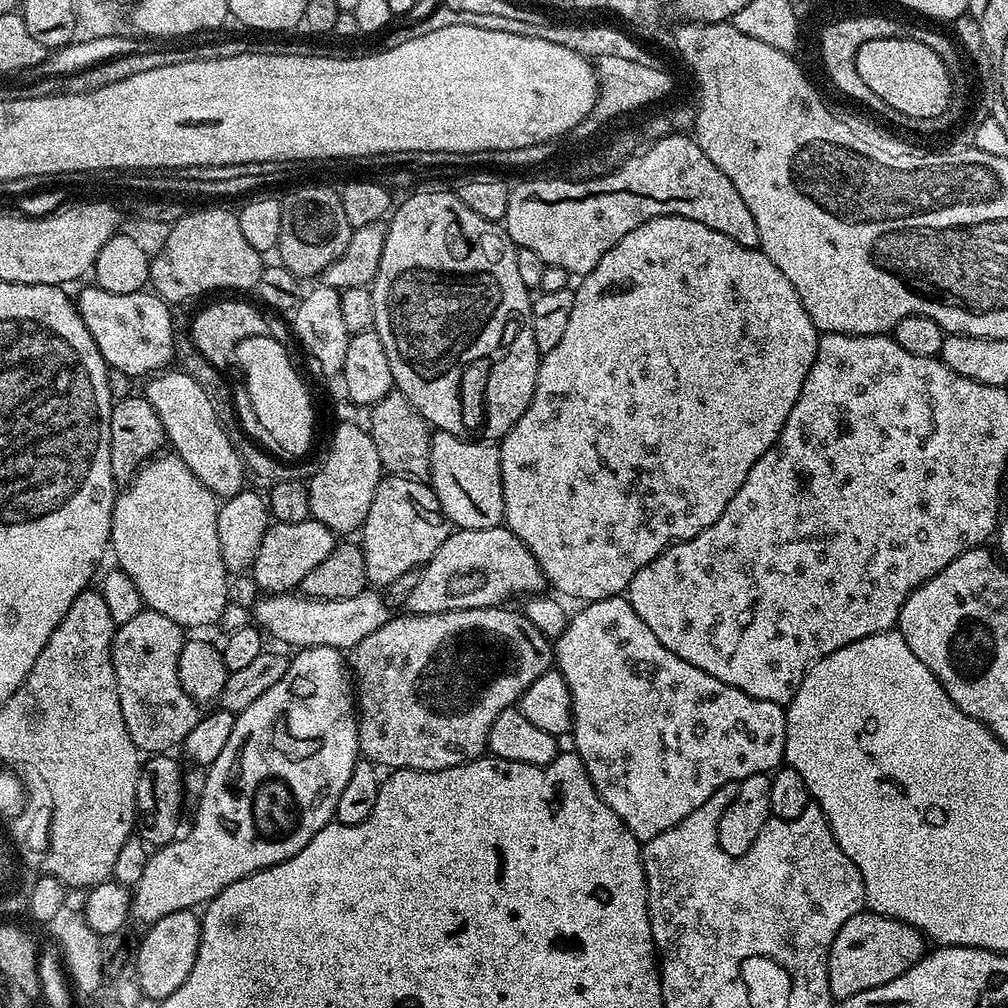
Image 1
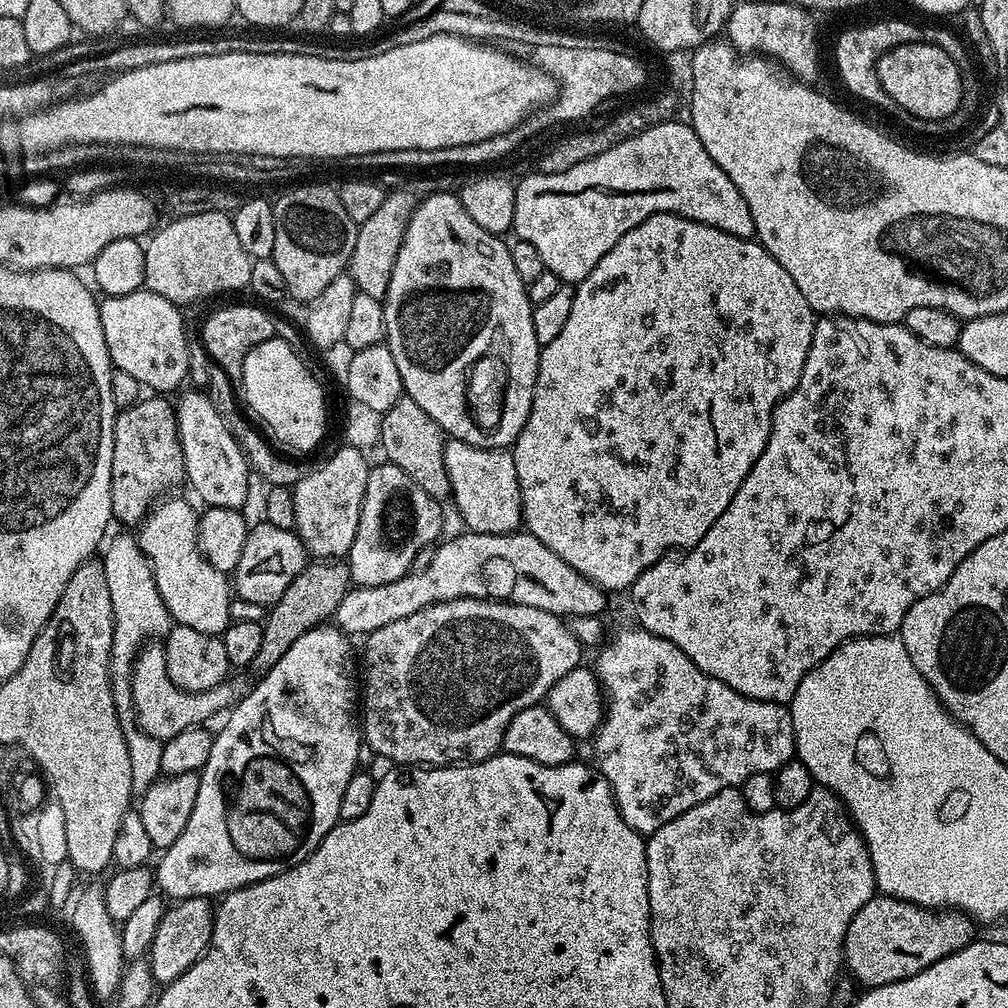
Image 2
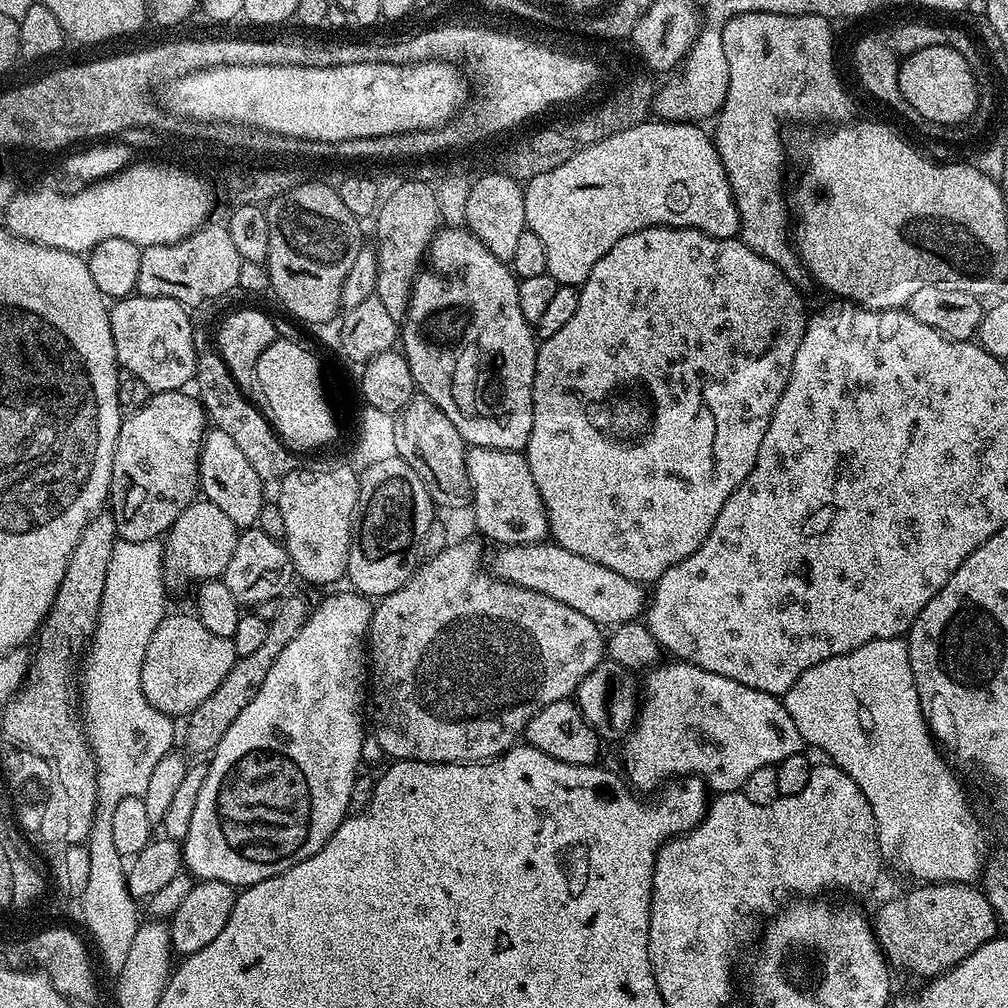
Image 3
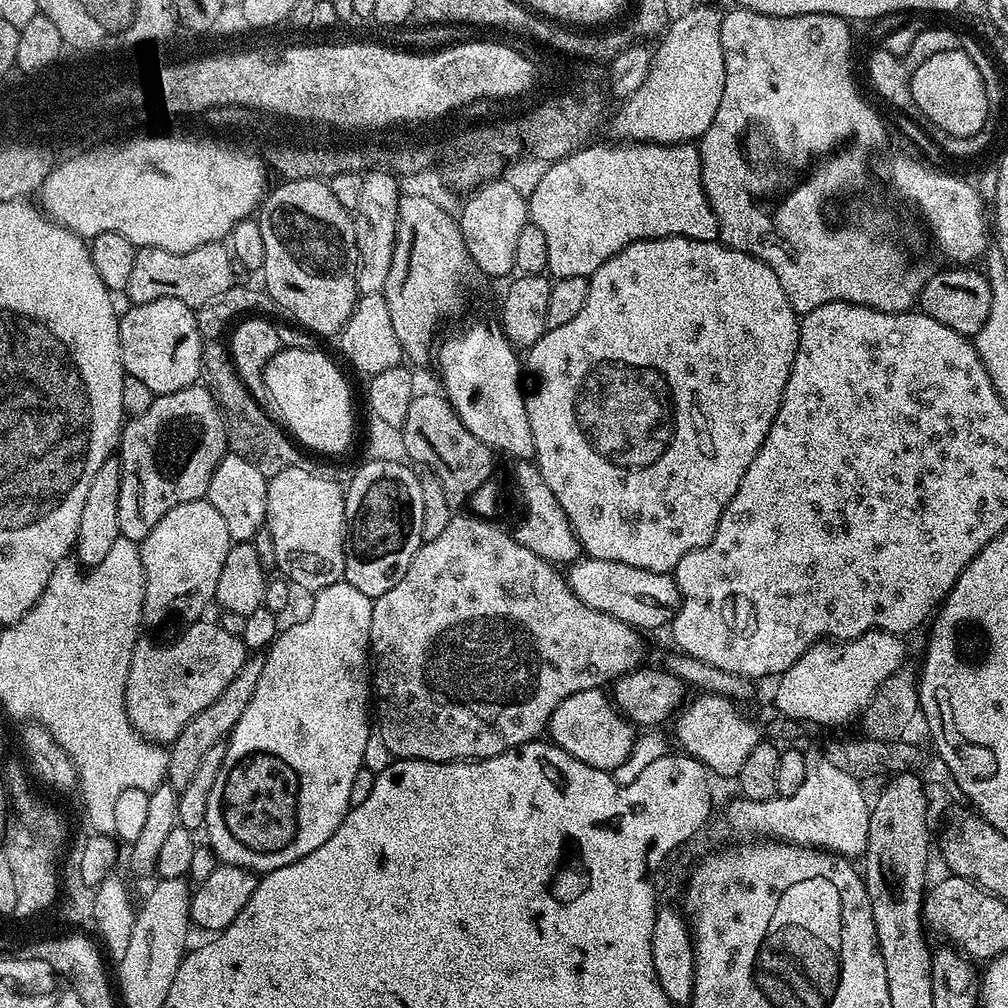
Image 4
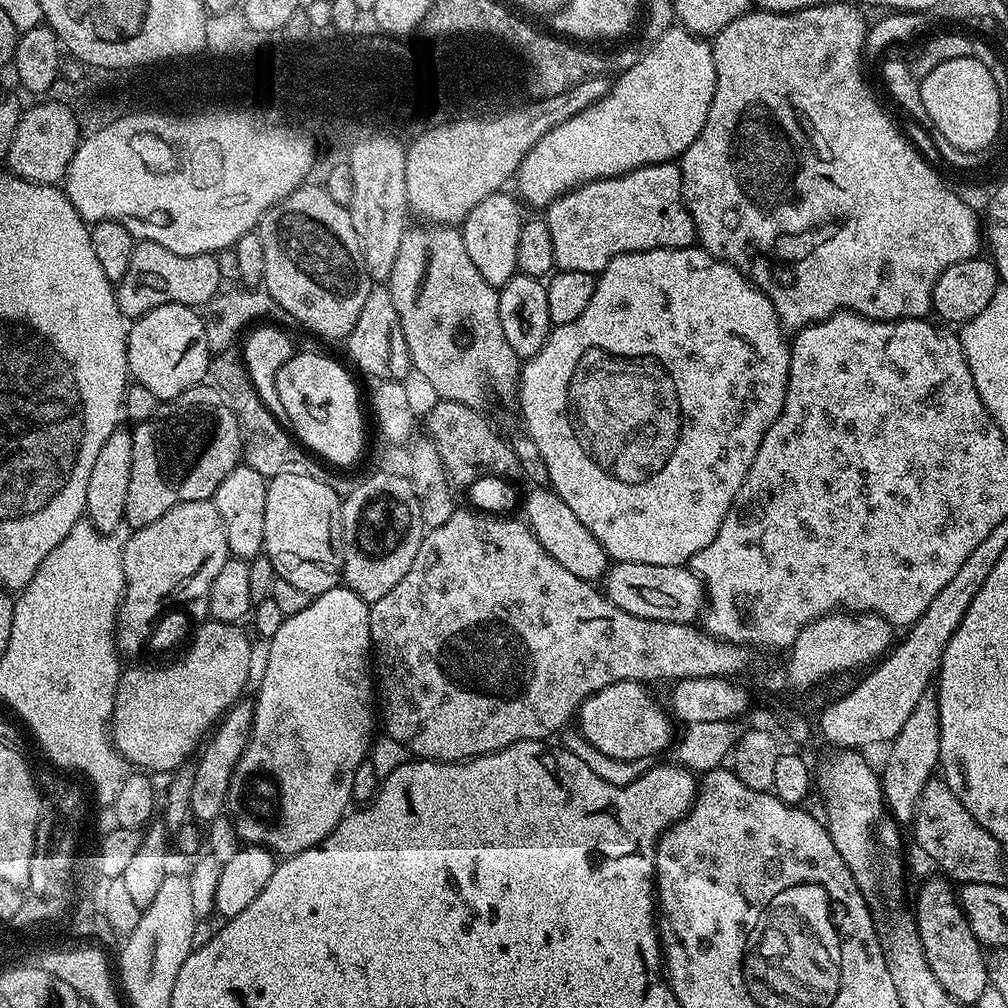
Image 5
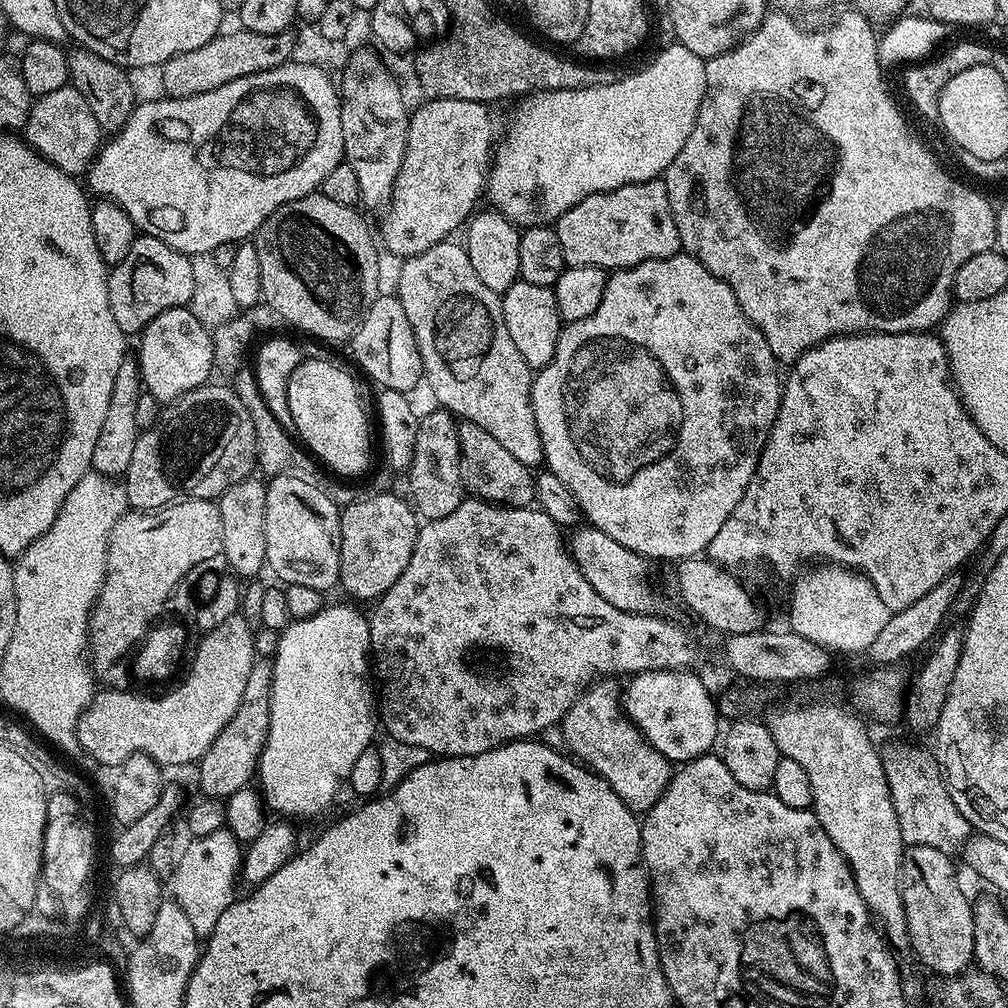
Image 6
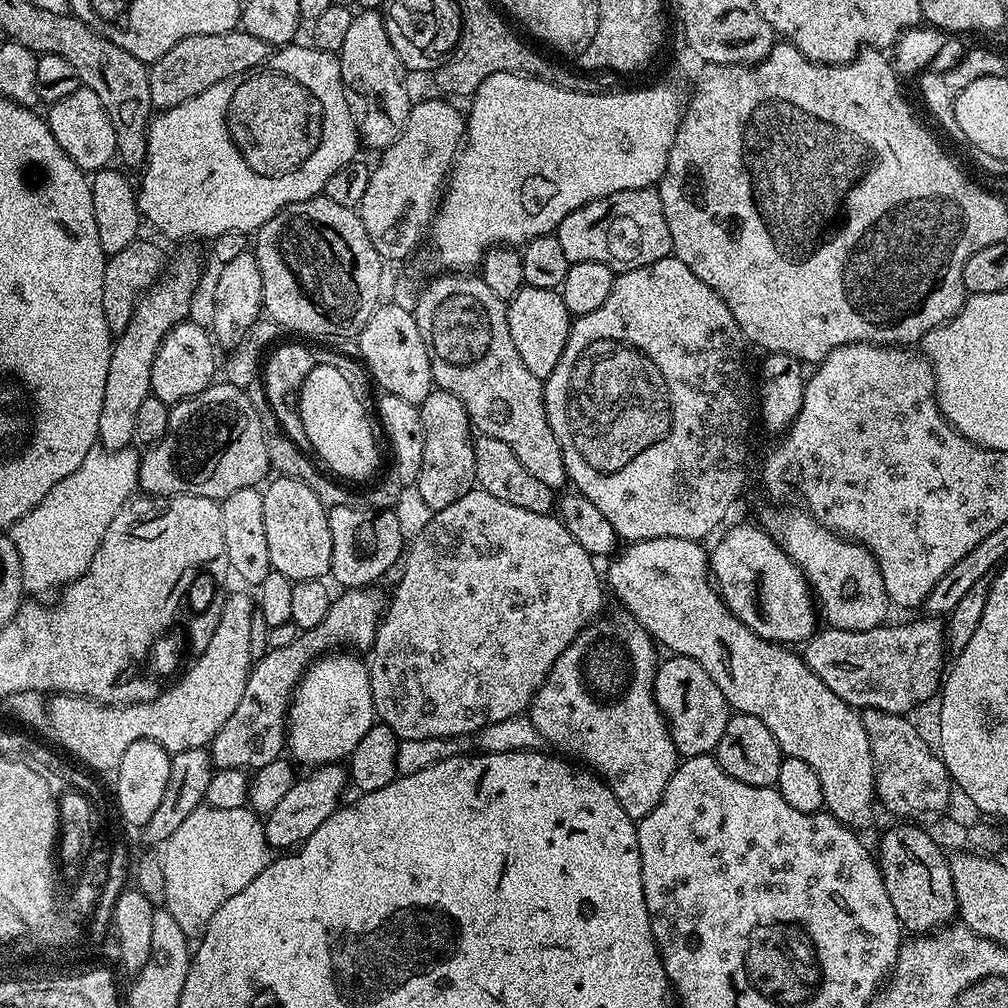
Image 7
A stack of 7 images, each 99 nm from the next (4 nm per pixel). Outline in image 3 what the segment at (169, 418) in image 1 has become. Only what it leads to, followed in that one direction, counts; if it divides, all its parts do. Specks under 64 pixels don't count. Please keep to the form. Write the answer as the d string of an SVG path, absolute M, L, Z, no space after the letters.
M213 427L205 435L204 445L200 451L200 486L203 499L214 502L218 510L222 510L234 522L237 529L243 530L255 525L258 514L262 514L262 506L266 503L264 496L265 481L258 478L254 466L246 462L242 450L222 430Z

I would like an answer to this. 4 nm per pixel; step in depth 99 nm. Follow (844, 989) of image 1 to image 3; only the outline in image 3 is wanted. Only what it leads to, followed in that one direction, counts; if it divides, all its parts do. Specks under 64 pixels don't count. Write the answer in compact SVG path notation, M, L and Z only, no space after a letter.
M926 884L912 886L905 896L896 896L888 900L874 916L874 931L876 940L880 943L880 950L885 960L893 969L905 968L916 976L935 978L942 972L949 972L958 962L962 962L978 946L996 939L998 935L998 921L996 912L990 906L987 896L979 887L972 884Z

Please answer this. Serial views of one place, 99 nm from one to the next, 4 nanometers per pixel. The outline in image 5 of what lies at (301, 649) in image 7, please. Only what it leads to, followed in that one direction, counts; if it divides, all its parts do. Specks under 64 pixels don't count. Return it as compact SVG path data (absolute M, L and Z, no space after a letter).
M241 698L237 700L220 717L214 731L207 737L206 743L203 745L203 748L205 747L204 753L202 753L202 748L199 753L200 760L195 761L194 786L190 790L190 813L193 817L197 816L197 818L195 817L197 821L211 822L225 811L228 787L230 786L230 778L234 774L234 766L238 762L238 758L242 758L242 750L246 750L248 739L252 733L253 707L251 699Z

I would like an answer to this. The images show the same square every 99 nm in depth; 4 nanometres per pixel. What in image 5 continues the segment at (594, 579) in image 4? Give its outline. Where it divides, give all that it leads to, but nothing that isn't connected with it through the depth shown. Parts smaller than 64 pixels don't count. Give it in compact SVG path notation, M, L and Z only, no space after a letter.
M616 562L604 574L602 591L618 610L626 610L638 618L650 618L662 622L678 622L691 624L701 619L706 608L706 593L704 583L692 571L691 567L679 564L678 566L650 566L642 562Z

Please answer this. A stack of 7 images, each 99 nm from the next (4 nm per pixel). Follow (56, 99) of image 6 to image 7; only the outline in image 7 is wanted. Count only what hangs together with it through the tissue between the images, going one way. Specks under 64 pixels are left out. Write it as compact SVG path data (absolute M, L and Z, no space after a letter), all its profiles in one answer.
M78 87L66 98L52 104L46 112L48 129L64 153L86 174L95 174L117 159L114 128L101 110L97 95L86 87Z

